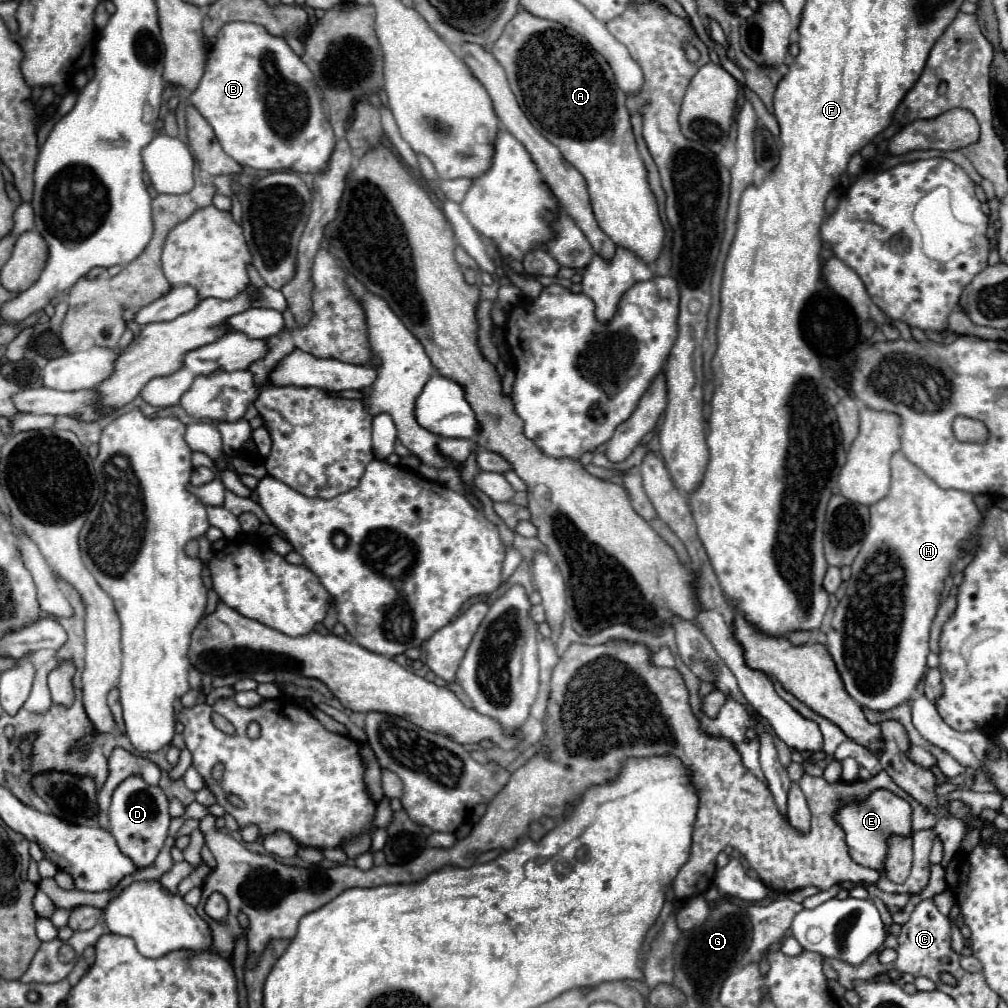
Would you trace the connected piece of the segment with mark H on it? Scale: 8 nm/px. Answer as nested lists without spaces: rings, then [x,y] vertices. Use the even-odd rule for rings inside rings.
[[[900,451],[892,455],[890,493],[876,505],[870,505],[870,531],[852,563],[852,577],[846,583],[846,595],[836,605],[826,633],[826,649],[836,663],[844,689],[856,703],[870,711],[884,713],[910,701],[918,681],[928,669],[926,657],[930,653],[930,625],[940,605],[944,579],[964,553],[958,545],[962,541],[972,543],[982,521],[984,517],[980,515],[972,493],[942,489]]]

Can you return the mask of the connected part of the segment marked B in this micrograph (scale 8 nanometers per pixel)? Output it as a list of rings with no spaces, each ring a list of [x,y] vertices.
[[[234,21],[220,29],[218,41],[210,51],[206,73],[198,89],[190,93],[190,103],[212,125],[222,149],[244,167],[322,173],[322,169],[326,169],[326,161],[330,161],[330,153],[334,151],[332,125],[328,121],[322,93],[314,85],[314,75],[282,37],[266,33],[266,29],[256,23]]]

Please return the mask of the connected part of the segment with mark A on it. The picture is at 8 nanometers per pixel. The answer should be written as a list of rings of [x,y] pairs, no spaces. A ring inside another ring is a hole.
[[[520,11],[508,21],[492,55],[504,67],[530,123],[584,175],[600,229],[618,247],[632,251],[648,265],[654,263],[664,249],[666,231],[636,149],[626,95],[618,89],[608,61],[578,33],[528,11]]]

